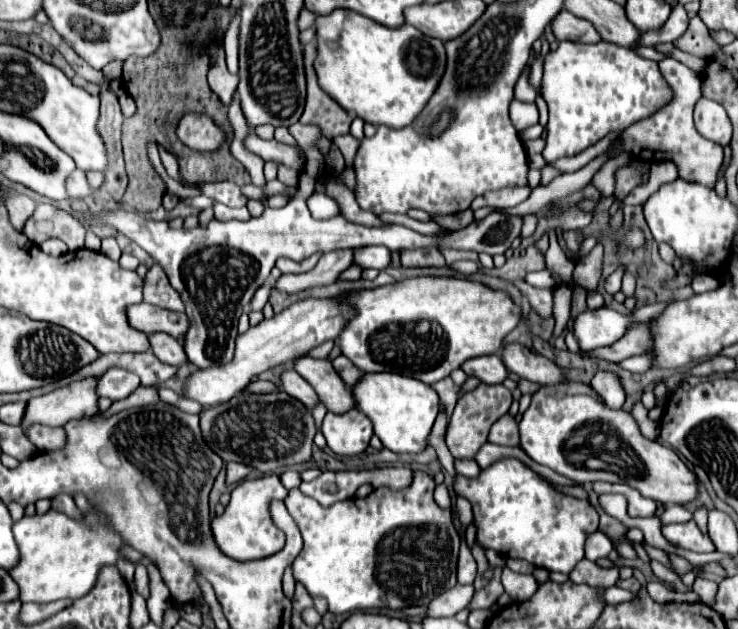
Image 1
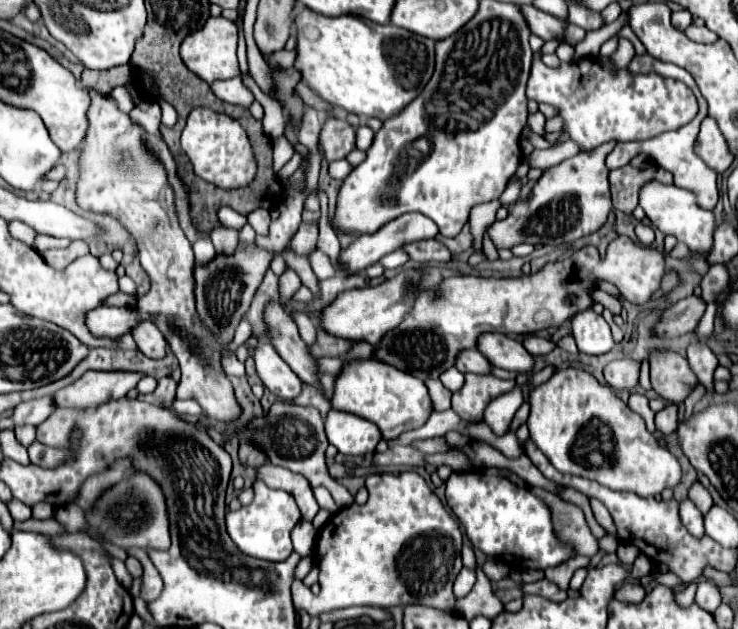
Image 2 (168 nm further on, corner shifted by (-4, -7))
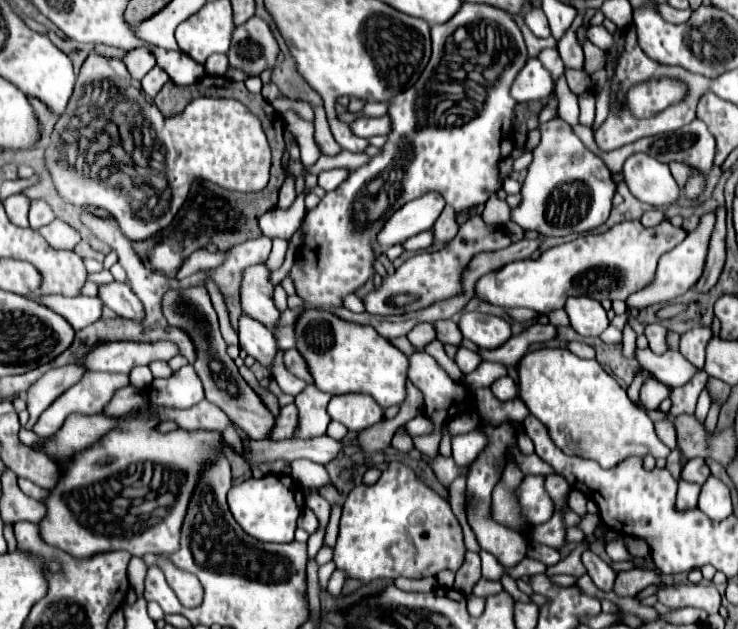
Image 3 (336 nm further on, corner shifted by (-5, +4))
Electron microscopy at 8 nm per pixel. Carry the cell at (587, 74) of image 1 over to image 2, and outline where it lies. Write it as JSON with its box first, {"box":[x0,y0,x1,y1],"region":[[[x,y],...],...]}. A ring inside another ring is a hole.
{"box":[527,57,697,153],"region":[[[535,57],[527,97],[553,105],[565,121],[563,132],[569,134],[583,153],[607,141],[649,139],[689,123],[697,113],[695,95],[685,83],[665,79],[657,73],[631,73],[627,67],[619,69],[611,59],[609,67],[605,67],[601,59],[591,57],[559,63],[555,69]]]}

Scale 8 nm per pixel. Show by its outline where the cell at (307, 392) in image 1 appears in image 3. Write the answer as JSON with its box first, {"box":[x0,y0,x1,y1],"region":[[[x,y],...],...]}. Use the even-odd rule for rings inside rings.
{"box":[238,314,278,368],"region":[[[242,314],[238,318],[238,336],[240,336],[240,348],[244,348],[250,356],[254,356],[260,364],[270,368],[272,358],[278,350],[272,332],[264,324],[258,324],[258,320]]]}

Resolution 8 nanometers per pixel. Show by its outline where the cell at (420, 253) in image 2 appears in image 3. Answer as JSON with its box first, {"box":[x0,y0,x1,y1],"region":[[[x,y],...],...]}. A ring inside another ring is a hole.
{"box":[434,206,460,244],"region":[[[446,206],[434,224],[434,240],[440,244],[446,244],[448,240],[452,240],[456,236],[458,228],[460,228],[460,224],[456,220],[456,210]]]}

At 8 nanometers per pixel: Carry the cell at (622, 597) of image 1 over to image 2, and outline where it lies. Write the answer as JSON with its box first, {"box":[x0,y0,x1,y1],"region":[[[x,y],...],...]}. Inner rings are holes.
{"box":[614,583,646,603],"region":[[[624,583],[615,591],[614,597],[622,602],[640,603],[646,595],[640,584]]]}

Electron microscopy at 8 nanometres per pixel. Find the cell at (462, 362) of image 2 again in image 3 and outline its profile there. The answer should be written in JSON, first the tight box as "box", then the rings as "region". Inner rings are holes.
{"box":[434,318,462,346],"region":[[[448,318],[448,320],[438,320],[438,322],[434,322],[434,328],[436,328],[436,338],[438,338],[440,342],[460,346],[462,334],[458,332],[456,320],[452,320],[452,318]]]}

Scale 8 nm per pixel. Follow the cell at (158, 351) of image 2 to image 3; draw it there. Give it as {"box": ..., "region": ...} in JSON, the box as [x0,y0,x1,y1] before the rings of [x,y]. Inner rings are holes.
{"box":[98,282,142,320],"region":[[[118,282],[100,284],[98,298],[104,302],[104,306],[114,310],[118,316],[132,320],[142,318],[142,302],[134,296],[128,284],[118,284]]]}

